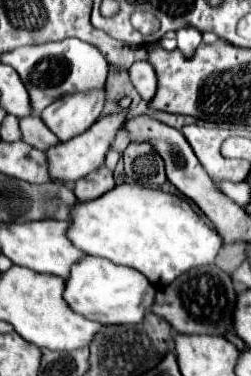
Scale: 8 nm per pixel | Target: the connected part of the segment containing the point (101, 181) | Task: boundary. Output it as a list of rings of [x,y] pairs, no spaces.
[[[103,165],[101,169],[93,171],[93,175],[87,175],[85,179],[79,179],[73,187],[73,193],[75,193],[77,201],[87,203],[87,201],[99,199],[103,193],[111,191],[113,187],[115,187],[113,173]]]

